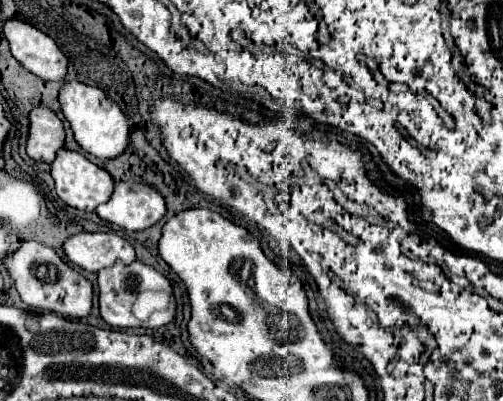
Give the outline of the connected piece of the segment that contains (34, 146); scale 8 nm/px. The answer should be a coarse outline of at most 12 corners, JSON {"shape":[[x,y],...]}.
{"shape":[[49,108],[29,114],[27,154],[51,164],[65,128]]}

